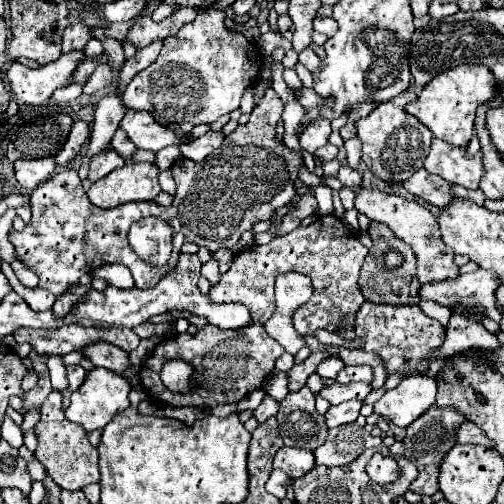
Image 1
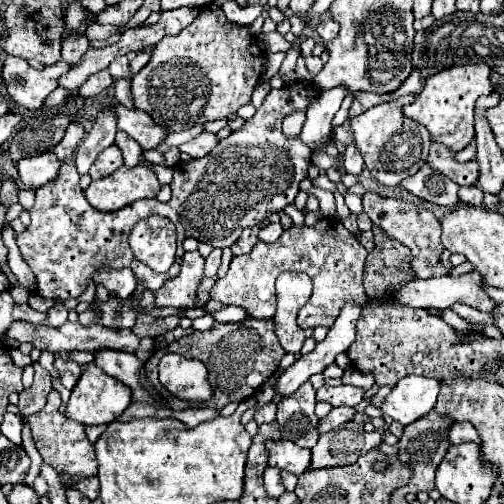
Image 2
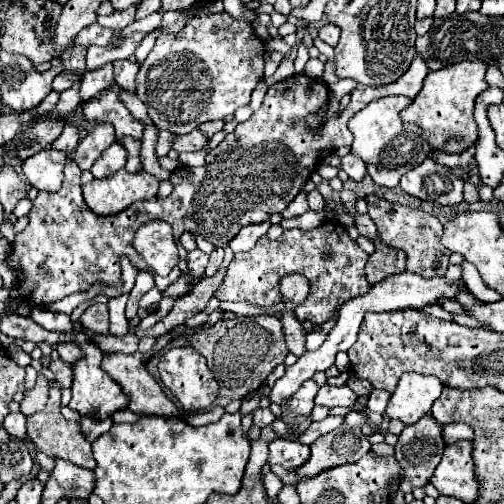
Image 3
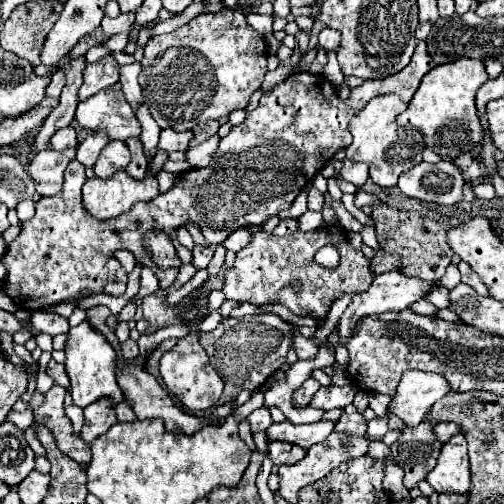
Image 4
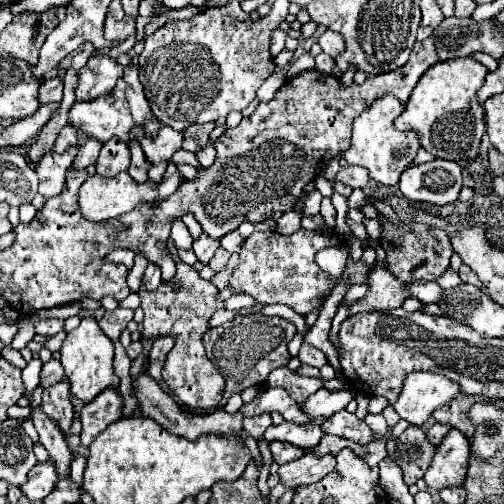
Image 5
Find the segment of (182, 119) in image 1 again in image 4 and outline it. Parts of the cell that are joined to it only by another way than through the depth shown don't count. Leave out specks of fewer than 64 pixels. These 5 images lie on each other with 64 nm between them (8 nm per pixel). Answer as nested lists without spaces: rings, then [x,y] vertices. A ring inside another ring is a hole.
[[[224,10],[220,14],[200,14],[190,24],[178,28],[176,32],[152,38],[144,48],[140,86],[144,104],[150,108],[152,118],[158,126],[172,128],[176,132],[192,130],[196,124],[208,120],[226,118],[232,110],[248,106],[248,100],[256,88],[260,88],[266,74],[266,42],[248,22],[240,10]]]

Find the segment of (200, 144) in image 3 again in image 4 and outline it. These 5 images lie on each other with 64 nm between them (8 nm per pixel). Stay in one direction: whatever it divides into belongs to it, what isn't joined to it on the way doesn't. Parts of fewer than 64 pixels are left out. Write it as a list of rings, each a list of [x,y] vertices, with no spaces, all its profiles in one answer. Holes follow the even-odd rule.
[[[162,130],[160,134],[160,142],[158,142],[158,150],[188,150],[190,140],[194,138],[192,132],[174,132],[174,130]]]

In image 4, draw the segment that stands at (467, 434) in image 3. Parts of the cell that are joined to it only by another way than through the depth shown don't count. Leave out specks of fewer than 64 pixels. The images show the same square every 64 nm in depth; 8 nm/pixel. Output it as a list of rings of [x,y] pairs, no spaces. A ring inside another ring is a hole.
[[[436,424],[434,426],[434,434],[436,434],[436,438],[444,444],[444,442],[448,442],[452,436],[456,436],[456,434],[462,434],[462,428],[458,426],[458,424]]]

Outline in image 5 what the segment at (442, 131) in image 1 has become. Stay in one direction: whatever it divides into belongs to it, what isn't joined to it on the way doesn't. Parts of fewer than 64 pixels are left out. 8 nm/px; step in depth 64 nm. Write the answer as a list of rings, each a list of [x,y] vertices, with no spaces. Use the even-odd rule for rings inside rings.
[[[456,58],[434,64],[416,84],[406,110],[394,120],[394,126],[398,130],[416,130],[422,148],[436,158],[448,158],[454,162],[474,160],[486,132],[484,108],[478,104],[476,96],[486,74],[488,68],[474,58]]]

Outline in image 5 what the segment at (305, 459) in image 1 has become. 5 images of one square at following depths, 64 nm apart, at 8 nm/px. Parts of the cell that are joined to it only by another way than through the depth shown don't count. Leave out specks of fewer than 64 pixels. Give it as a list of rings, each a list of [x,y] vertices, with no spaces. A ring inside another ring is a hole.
[[[270,442],[270,450],[276,464],[286,464],[304,456],[302,448],[296,448],[294,444],[284,444],[284,442]]]

